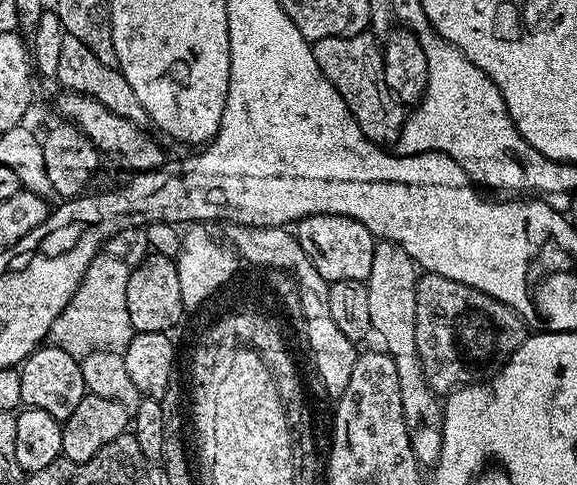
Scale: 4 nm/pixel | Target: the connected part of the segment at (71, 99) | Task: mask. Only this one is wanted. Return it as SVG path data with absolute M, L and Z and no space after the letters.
M59 92L58 113L63 122L74 125L81 133L86 135L93 143L99 154L111 153L124 168L129 171L141 171L143 169L159 169L164 163L162 149L149 137L143 126L132 123L104 107L102 103L96 103L96 99L85 97L79 93Z

